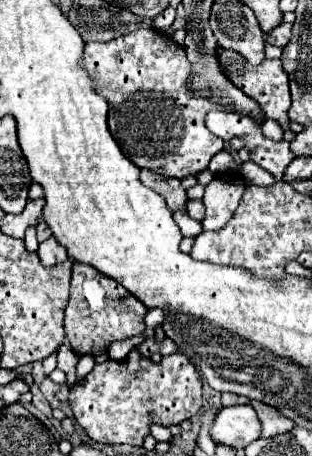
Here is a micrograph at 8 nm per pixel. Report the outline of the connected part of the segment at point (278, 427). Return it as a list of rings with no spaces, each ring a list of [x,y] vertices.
[[[253,400],[251,406],[259,414],[259,420],[263,422],[263,434],[261,434],[263,438],[271,438],[271,436],[277,436],[277,434],[283,434],[283,432],[289,432],[295,428],[295,422],[291,422],[291,418],[283,416],[277,408],[267,406],[265,402],[257,402],[257,400]]]

